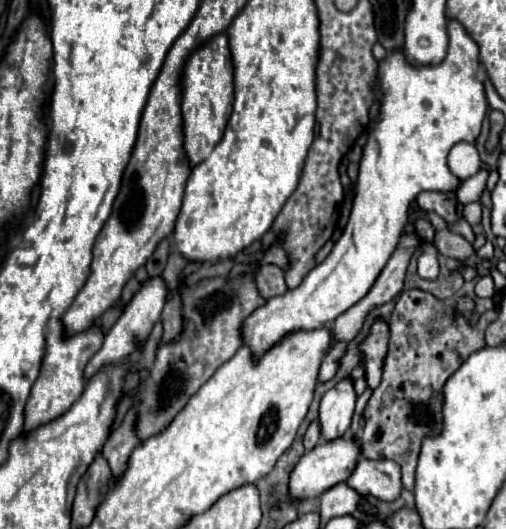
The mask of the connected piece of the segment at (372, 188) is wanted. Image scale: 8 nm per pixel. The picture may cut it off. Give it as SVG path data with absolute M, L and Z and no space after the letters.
M448 22L450 46L446 58L436 66L412 66L406 62L402 50L394 50L380 62L378 84L376 88L382 92L380 98L380 116L372 126L368 144L364 146L364 156L360 160L358 184L354 194L354 204L350 212L350 220L334 244L328 258L318 264L302 284L294 290L288 290L282 296L274 296L266 300L260 308L256 308L242 324L242 344L252 350L252 360L258 362L272 346L276 346L282 338L300 330L316 330L328 322L334 322L340 314L352 308L358 300L362 300L370 288L374 286L378 274L386 266L390 254L394 252L398 238L406 226L408 208L412 200L424 190L436 192L452 192L458 188L460 180L448 168L448 154L458 142L476 142L482 130L482 122L486 118L486 94L484 86L478 78L480 62L478 62L478 46L466 34L466 30L456 22Z

